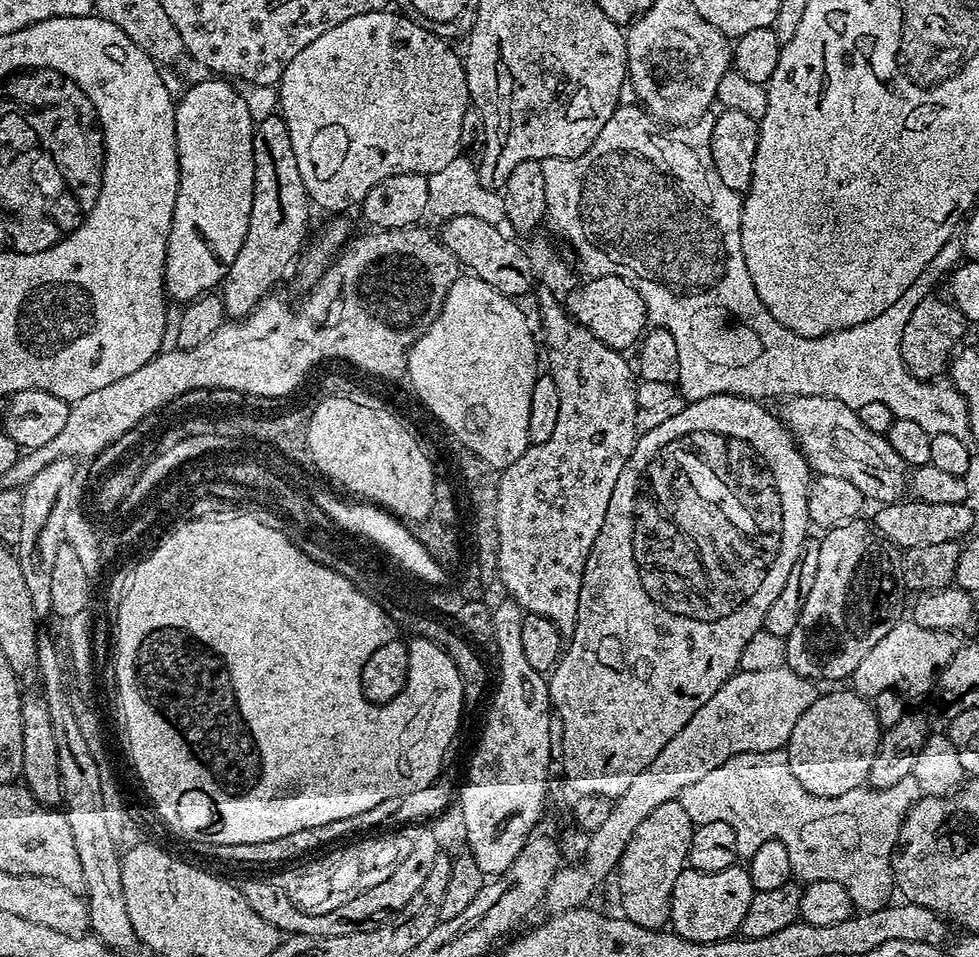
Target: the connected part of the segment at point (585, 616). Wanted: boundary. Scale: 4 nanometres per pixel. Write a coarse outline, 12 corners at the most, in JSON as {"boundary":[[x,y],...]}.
{"boundary":[[735,394],[638,436],[547,677],[620,796],[739,669],[808,460]]}

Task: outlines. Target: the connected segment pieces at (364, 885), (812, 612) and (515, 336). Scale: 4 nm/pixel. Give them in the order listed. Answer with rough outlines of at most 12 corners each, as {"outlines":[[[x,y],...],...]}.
{"outlines":[[[400,826],[246,881],[281,933],[350,934],[404,908],[438,855]],[[827,529],[786,664],[847,681],[897,623],[898,549]],[[471,274],[406,380],[494,469],[529,447],[534,328]]]}

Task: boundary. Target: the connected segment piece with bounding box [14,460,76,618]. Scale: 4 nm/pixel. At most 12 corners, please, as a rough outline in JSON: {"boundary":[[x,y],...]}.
{"boundary":[[72,460],[50,462],[22,489],[14,551],[38,618],[53,615],[50,574],[36,561],[58,496],[76,478]]}

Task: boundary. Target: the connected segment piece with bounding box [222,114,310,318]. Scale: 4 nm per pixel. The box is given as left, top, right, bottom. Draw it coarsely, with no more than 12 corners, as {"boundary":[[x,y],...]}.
{"boundary":[[283,116],[252,130],[254,202],[224,275],[249,316],[301,255],[308,191]]}

